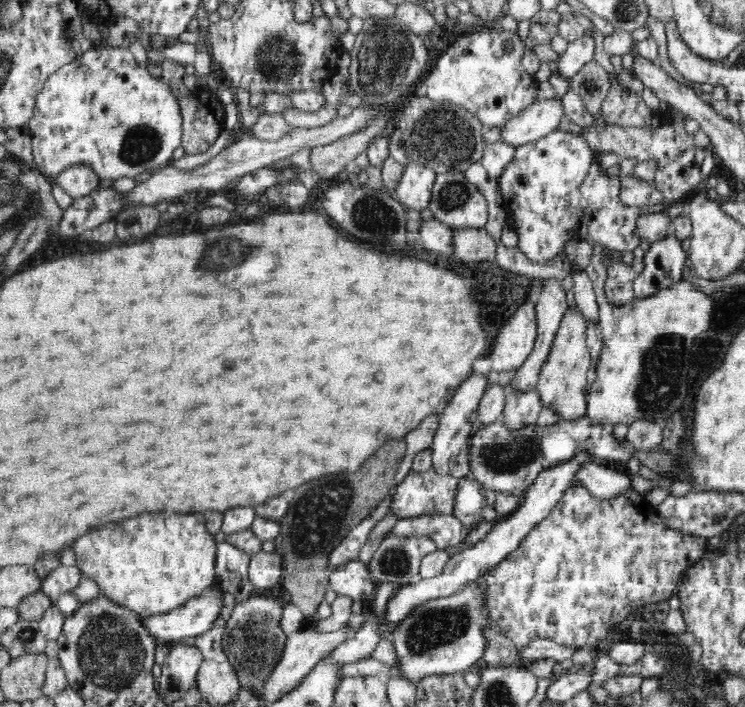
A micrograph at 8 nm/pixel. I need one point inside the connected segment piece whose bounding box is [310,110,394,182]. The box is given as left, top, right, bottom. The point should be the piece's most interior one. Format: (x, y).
(328, 160)

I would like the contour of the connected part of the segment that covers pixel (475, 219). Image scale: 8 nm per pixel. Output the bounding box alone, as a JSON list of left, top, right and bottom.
[427,171,488,230]

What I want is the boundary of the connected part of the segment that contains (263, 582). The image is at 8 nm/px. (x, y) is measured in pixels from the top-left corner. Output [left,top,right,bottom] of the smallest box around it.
[247,550,283,590]

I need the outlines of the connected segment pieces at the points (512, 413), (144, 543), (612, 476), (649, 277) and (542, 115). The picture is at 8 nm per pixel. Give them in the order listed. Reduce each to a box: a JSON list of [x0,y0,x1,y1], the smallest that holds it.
[[503,389,542,430],[72,512,217,618],[574,464,631,499],[633,233,689,298],[500,98,564,148]]

